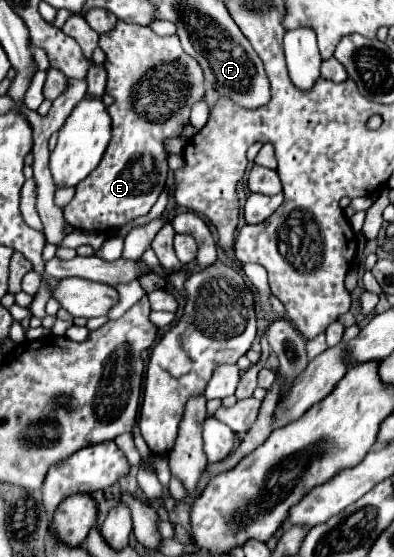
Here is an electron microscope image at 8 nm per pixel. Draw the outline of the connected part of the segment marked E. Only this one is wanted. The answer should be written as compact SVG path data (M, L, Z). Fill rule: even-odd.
M118 22L112 32L100 36L100 48L106 52L104 68L108 72L106 94L114 98L114 104L108 108L112 118L112 140L102 156L102 162L86 180L76 186L76 194L70 204L64 208L66 222L72 228L86 232L106 232L116 230L130 222L132 218L144 216L150 212L160 192L164 190L164 182L168 176L166 150L162 140L168 136L178 136L182 124L188 122L190 106L204 96L204 76L200 64L188 56L178 36L158 36L146 26L132 26L126 22Z

